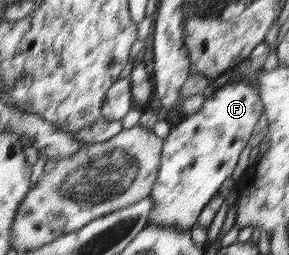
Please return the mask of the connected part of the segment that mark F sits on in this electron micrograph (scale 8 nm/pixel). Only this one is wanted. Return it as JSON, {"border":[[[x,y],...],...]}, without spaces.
{"border":[[[246,80],[228,83],[206,98],[200,111],[186,116],[171,128],[164,140],[156,181],[149,193],[154,207],[148,226],[176,226],[186,231],[196,225],[205,204],[232,175],[240,154],[248,145],[252,130],[264,113],[260,95]]]}

